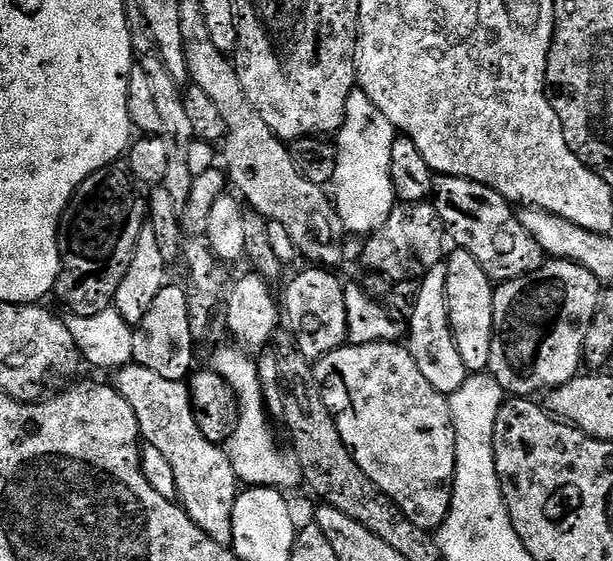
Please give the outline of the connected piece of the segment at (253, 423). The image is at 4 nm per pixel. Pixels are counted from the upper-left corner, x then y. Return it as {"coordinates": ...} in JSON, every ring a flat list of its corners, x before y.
{"coordinates":[[241,346,222,347,214,355,213,370,218,372,238,398,240,417,236,425,236,433,232,433,228,444,228,454,239,480,250,487,275,487,287,489,303,482,302,469,293,450,278,447,278,439,270,428,272,419,267,415,265,397,262,396,261,381,258,379,258,364,249,359]]}

